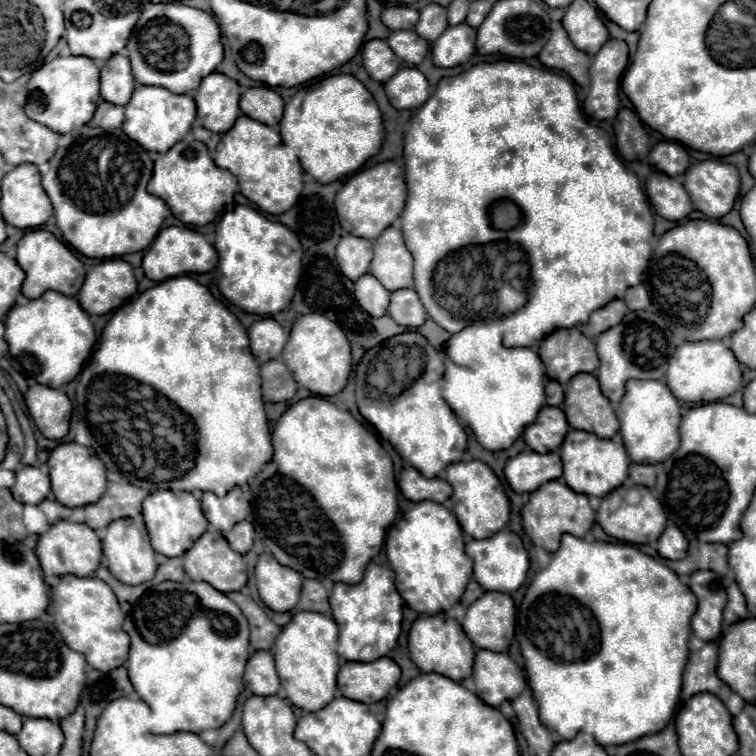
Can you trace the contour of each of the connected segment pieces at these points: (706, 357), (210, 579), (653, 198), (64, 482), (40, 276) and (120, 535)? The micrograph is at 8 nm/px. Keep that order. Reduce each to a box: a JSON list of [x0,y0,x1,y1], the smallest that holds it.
[[666,341,742,403],[184,531,246,593],[646,171,692,221],[48,443,106,507],[16,229,84,299],[102,519,156,585]]

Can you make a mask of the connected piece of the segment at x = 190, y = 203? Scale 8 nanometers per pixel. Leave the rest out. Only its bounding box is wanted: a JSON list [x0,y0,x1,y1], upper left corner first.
[148,141,238,225]

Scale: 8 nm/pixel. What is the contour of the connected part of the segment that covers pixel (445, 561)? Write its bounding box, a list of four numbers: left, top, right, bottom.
[386,501,472,615]

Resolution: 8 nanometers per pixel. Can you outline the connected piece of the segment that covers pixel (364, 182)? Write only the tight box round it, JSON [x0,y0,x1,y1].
[334,161,406,239]

